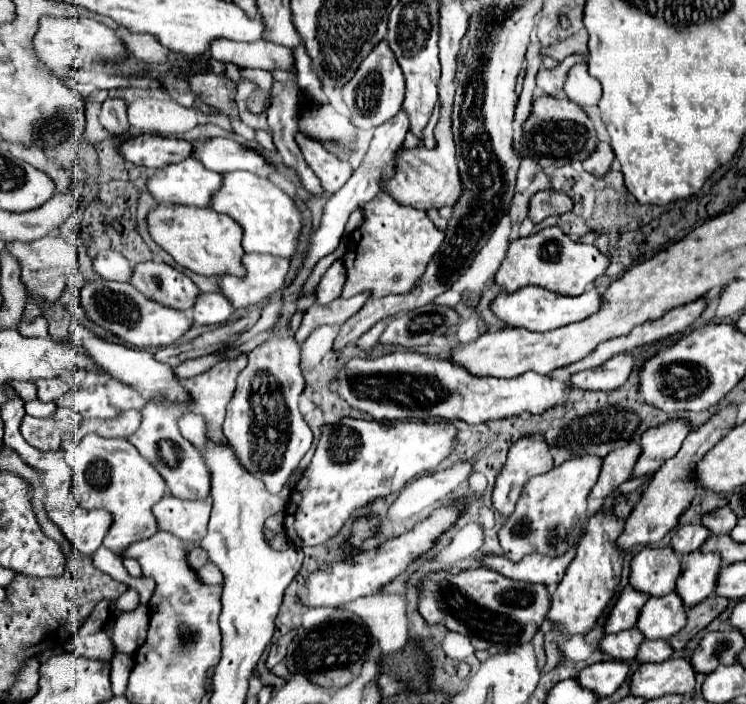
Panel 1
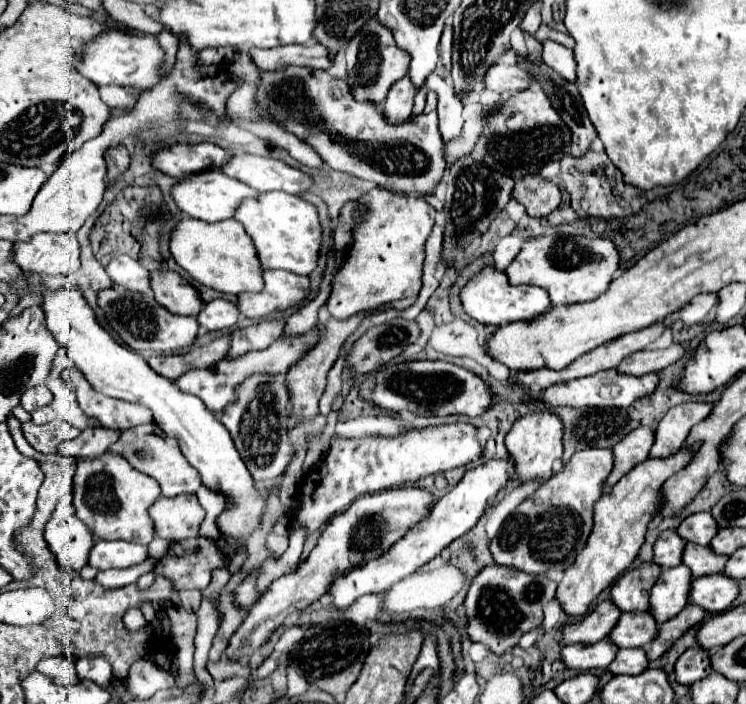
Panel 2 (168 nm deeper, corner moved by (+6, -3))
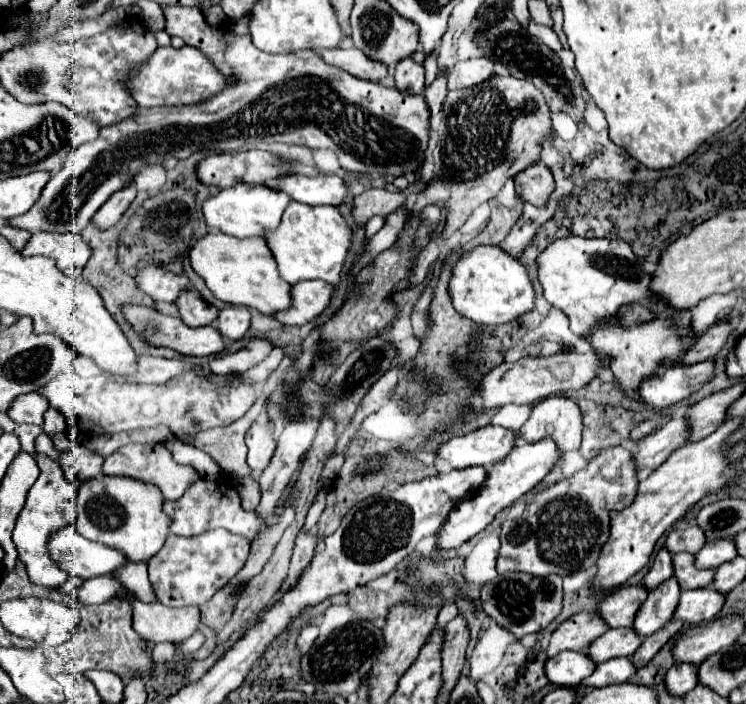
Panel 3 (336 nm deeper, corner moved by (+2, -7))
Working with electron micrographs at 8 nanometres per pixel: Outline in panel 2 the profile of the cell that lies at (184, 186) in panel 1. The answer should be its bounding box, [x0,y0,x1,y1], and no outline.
[172,170,260,222]

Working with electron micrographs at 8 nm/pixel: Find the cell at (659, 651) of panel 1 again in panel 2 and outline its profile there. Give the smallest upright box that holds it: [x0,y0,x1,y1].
[608,648,648,676]

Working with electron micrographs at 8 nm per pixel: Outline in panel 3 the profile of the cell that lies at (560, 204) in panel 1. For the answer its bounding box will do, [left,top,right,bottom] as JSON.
[514,162,554,208]

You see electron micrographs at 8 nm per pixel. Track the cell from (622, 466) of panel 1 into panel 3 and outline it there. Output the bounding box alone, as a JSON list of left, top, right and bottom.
[632,416,688,472]

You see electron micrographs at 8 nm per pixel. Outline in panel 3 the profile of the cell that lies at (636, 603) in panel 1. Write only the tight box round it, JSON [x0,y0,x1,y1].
[546,612,610,656]

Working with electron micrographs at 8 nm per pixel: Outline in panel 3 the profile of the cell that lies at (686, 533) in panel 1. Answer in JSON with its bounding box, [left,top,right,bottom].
[642,548,674,590]

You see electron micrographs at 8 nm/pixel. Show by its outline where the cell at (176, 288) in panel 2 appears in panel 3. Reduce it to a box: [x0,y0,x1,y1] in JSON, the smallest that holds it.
[174,290,218,326]

